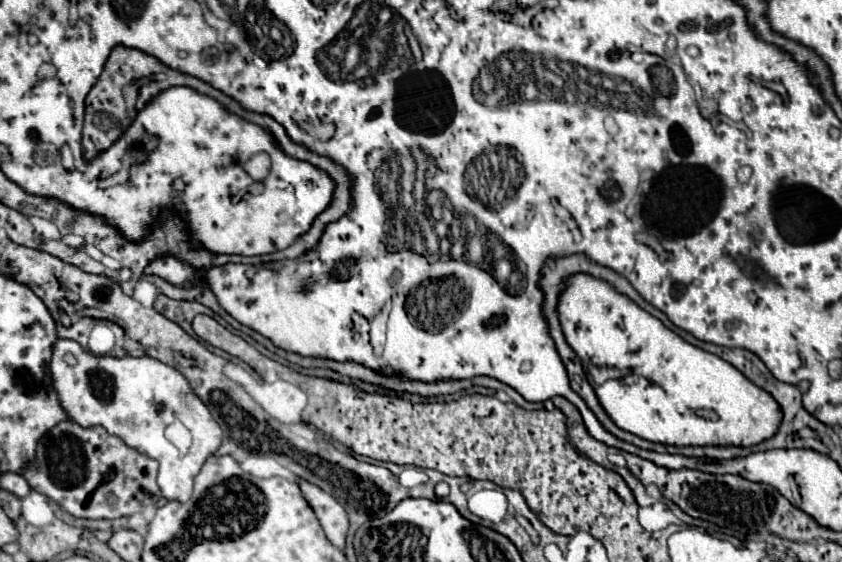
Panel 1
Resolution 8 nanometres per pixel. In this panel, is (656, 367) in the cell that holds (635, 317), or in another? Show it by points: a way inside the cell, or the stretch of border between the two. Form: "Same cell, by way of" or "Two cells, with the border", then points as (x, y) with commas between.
Same cell, by way of (652, 339)

